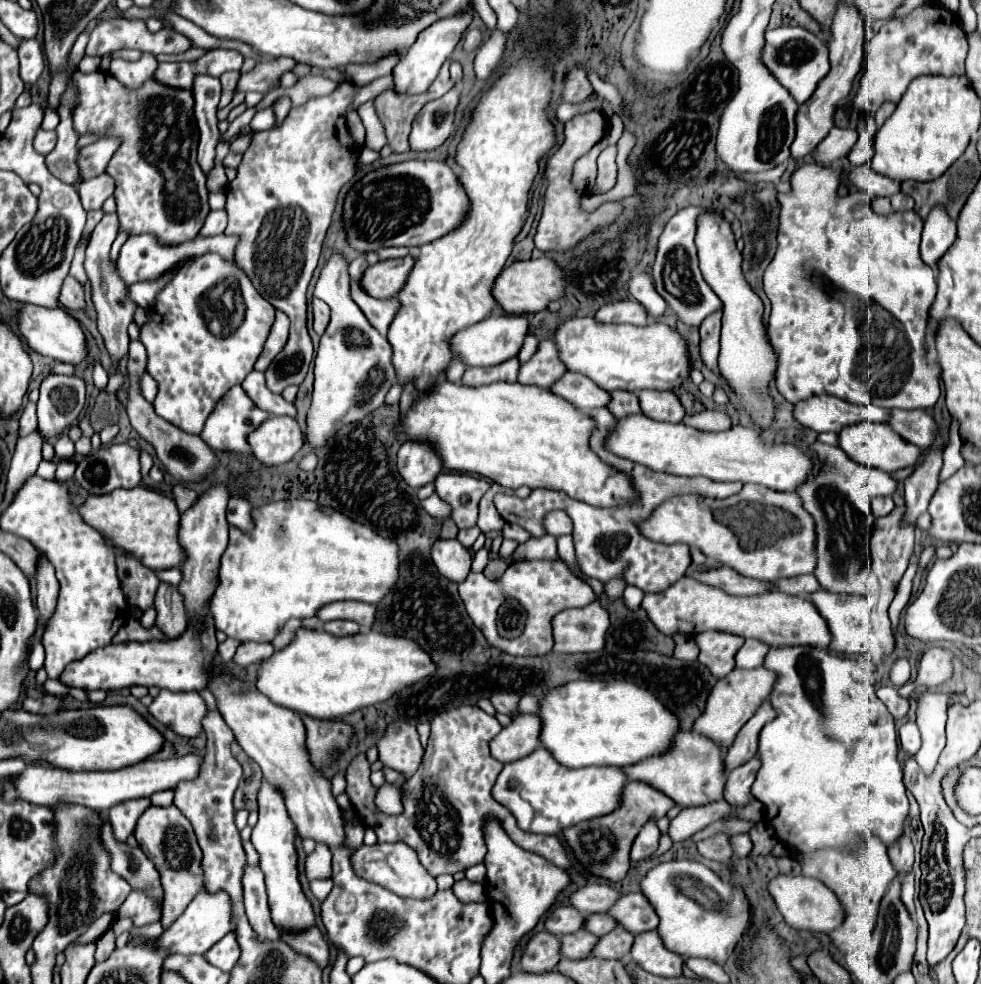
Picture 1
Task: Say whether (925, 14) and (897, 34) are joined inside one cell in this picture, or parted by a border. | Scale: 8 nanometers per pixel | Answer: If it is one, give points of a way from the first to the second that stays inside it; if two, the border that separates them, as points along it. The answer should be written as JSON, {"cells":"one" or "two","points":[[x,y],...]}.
{"cells":"one","points":[[911,27]]}

